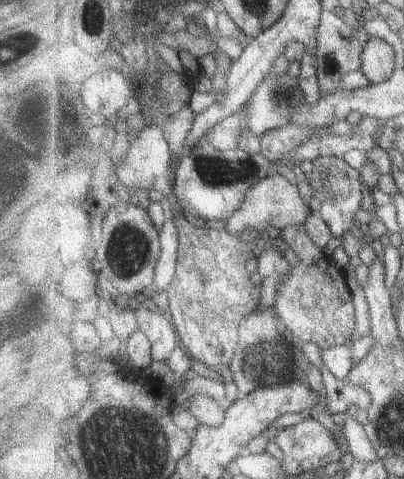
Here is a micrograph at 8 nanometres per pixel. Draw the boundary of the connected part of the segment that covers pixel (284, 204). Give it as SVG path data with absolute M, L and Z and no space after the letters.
M272 172L267 178L251 187L238 209L227 219L224 229L232 235L241 237L245 230L250 229L260 233L265 233L271 228L282 230L289 225L304 224L310 209L308 203L302 199L296 184L292 185L282 175Z

